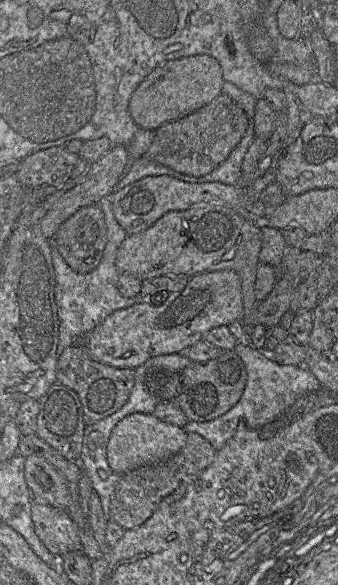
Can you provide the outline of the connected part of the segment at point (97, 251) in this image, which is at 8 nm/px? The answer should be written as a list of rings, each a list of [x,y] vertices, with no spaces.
[[[97,204],[80,208],[60,225],[54,238],[60,254],[73,271],[81,274],[91,272],[99,265],[107,243],[103,211]]]

